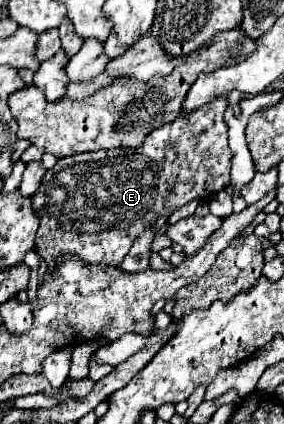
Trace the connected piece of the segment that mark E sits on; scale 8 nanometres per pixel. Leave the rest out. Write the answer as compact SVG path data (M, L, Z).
M215 99L213 103L191 111L189 117L177 117L175 121L153 129L147 141L143 141L143 145L139 145L137 149L89 151L59 159L57 165L43 175L37 193L31 197L31 207L41 221L35 251L47 263L49 273L57 267L63 255L75 255L83 263L117 267L119 261L123 261L123 257L127 255L127 249L133 245L135 237L139 237L139 233L151 227L159 217L171 217L173 211L193 199L203 201L207 197L207 183L209 201L215 193L225 189L229 183L233 157L227 143L227 125L223 121L225 109L227 101Z

